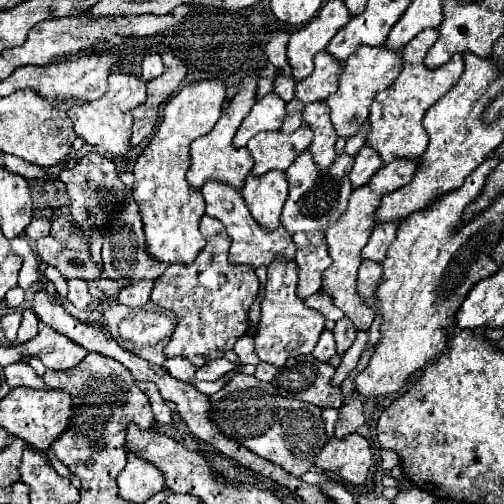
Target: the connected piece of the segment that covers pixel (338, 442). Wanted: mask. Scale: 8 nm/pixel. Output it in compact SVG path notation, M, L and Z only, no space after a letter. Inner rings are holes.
M352 433L344 439L328 439L324 449L316 457L318 469L334 473L350 485L362 485L372 463L374 461L370 445L358 433Z

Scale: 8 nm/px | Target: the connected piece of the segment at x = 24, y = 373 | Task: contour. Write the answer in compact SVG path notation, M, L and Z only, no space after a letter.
M24 361L12 363L4 369L6 381L10 387L34 387L34 389L46 389L46 383L42 383L42 377Z

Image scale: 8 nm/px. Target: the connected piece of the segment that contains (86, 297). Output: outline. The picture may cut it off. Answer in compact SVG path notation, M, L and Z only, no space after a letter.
M68 279L68 299L78 309L86 309L92 301L92 297L88 293L88 283L82 281L82 279Z

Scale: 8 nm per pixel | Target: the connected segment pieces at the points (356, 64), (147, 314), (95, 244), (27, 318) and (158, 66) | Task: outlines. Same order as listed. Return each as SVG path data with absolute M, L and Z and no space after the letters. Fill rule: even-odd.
M358 47L358 51L344 61L338 91L326 99L330 119L338 137L348 139L360 131L360 127L368 121L368 109L372 99L376 97L378 91L392 85L400 71L402 71L402 53L386 47Z
M114 303L110 305L106 311L104 311L104 321L110 329L110 337L122 347L122 349L128 349L130 353L138 355L140 359L146 359L146 361L152 361L156 365L162 365L166 361L164 357L164 347L174 331L174 319L172 319L172 313L168 315L166 311L160 313L160 311L146 311L148 307L140 307L140 309L132 309L132 307L126 307L126 305L120 305L120 303Z
M92 228L90 230L90 237L92 239L91 255L92 259L99 266L102 266L103 261L101 257L101 249L103 245L103 237L99 229Z
M26 309L22 313L22 325L18 329L18 341L26 343L38 335L38 317L32 309Z
M158 53L146 55L144 63L142 63L142 79L144 81L152 81L152 79L156 79L162 73L164 73L164 65L162 65L160 55Z

